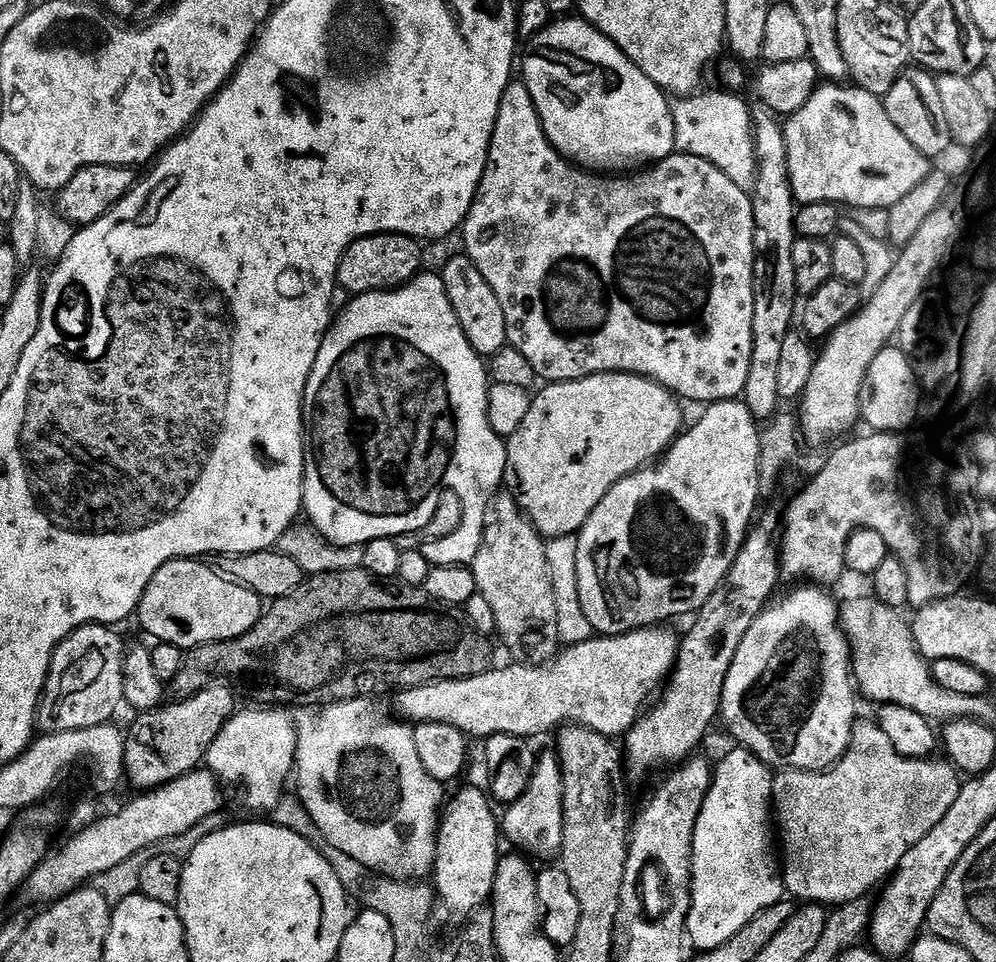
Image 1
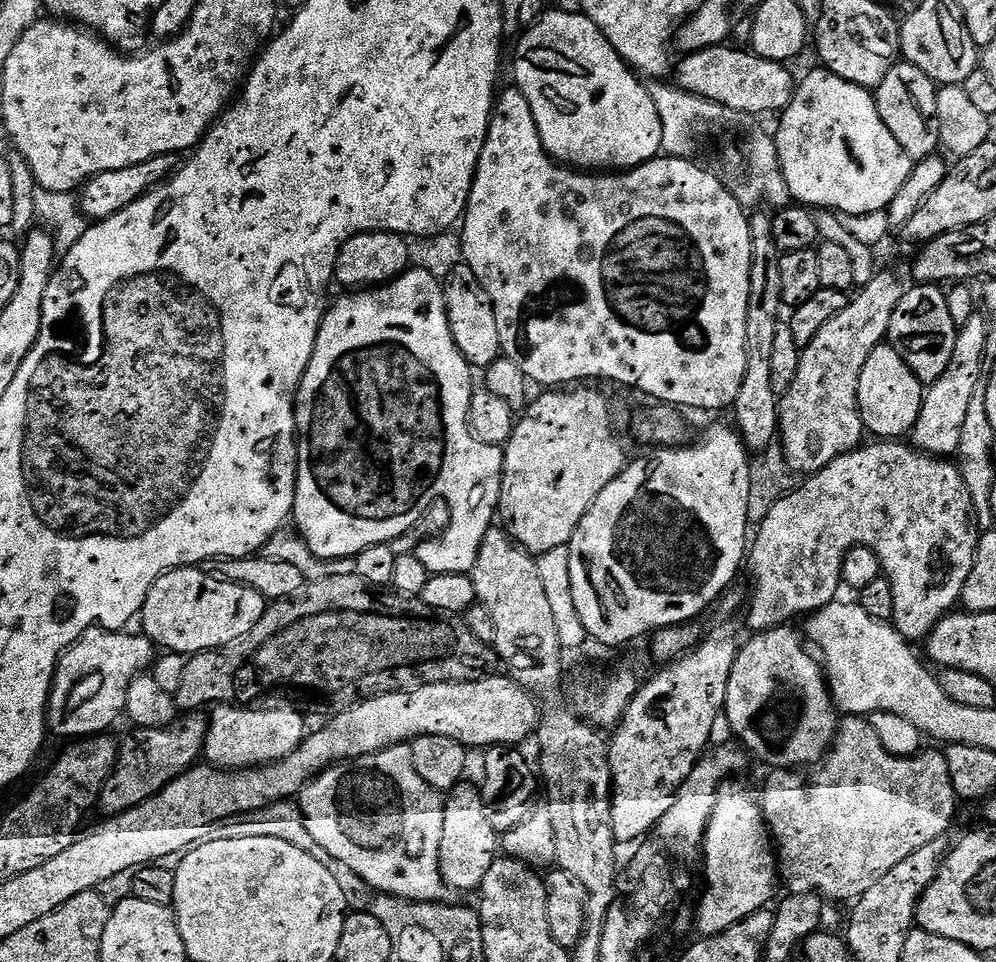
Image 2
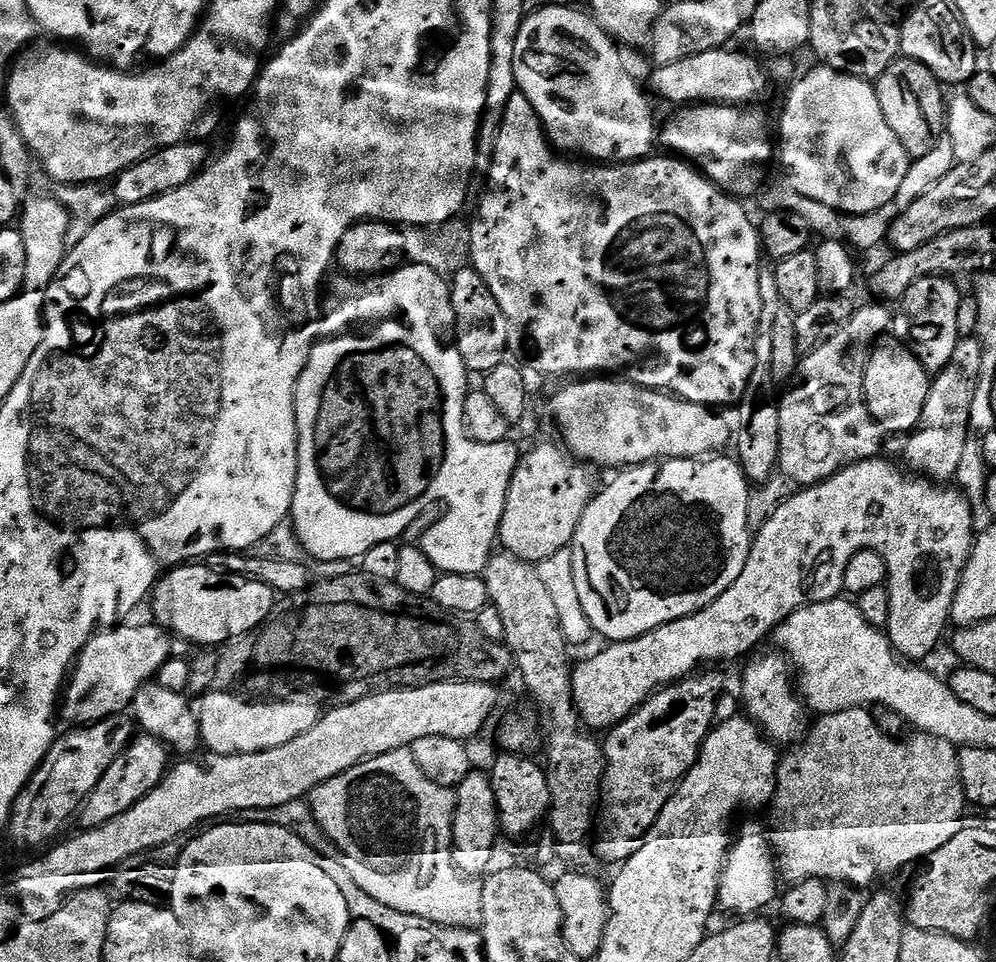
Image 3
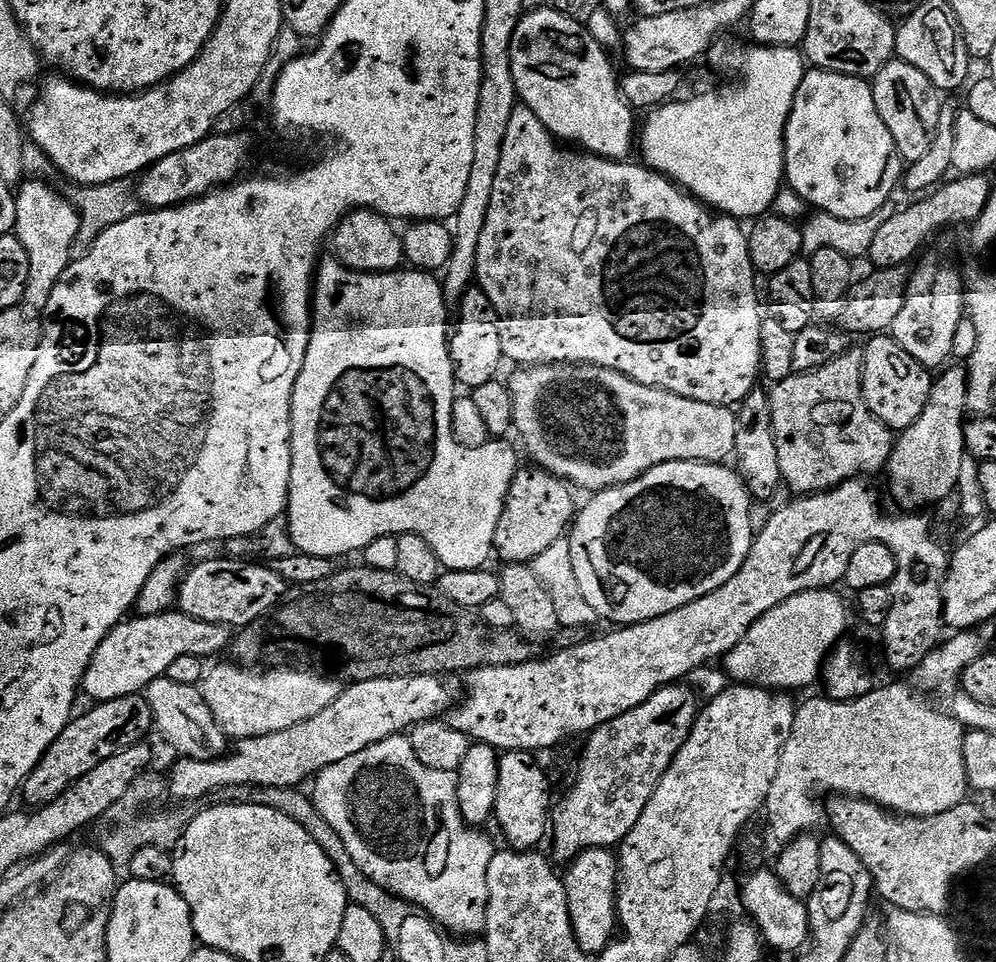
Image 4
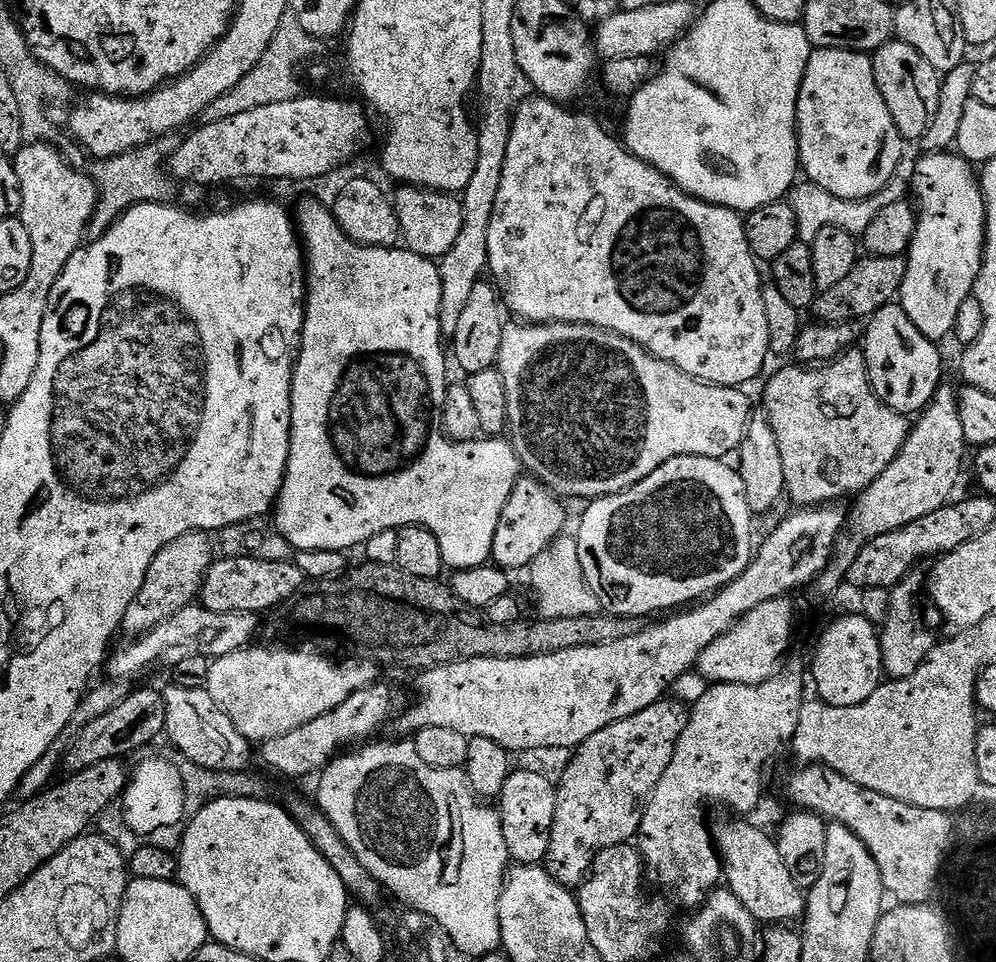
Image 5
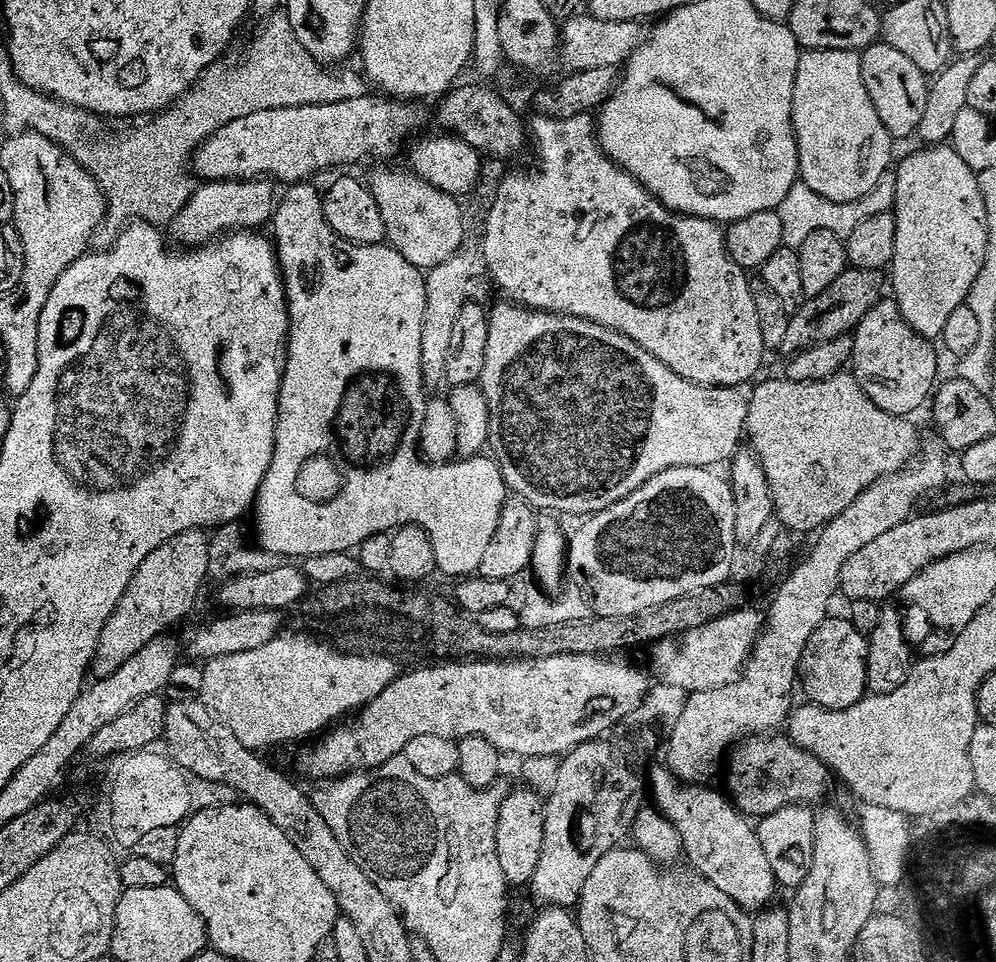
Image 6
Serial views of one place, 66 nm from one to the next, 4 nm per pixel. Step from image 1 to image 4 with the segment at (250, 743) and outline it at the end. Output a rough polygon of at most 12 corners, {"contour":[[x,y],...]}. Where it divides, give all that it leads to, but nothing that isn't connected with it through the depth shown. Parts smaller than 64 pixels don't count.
{"contour":[[211,669],[202,695],[228,738],[290,730],[336,701],[312,670]]}

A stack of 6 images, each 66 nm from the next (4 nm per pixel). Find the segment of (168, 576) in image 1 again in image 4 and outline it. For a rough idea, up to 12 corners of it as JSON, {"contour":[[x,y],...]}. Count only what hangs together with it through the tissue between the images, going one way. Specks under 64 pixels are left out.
{"contour":[[204,560],[178,593],[184,615],[235,628],[266,616],[288,583],[256,562]]}

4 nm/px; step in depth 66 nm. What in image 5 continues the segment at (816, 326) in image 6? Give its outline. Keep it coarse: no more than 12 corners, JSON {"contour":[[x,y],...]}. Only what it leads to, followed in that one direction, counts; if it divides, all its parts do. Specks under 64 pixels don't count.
{"contour":[[861,259],[815,297],[828,324],[867,321],[897,299],[905,261]]}

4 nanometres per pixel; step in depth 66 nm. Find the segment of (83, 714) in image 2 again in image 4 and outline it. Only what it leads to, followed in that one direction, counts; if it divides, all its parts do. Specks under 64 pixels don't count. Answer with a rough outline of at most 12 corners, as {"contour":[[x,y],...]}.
{"contour":[[179,610],[125,619],[84,675],[92,702],[135,696],[180,658],[231,645]]}

